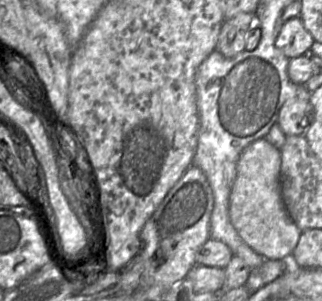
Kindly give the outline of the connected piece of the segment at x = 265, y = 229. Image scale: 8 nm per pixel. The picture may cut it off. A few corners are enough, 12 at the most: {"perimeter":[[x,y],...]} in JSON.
{"perimeter":[[265,137],[237,161],[229,216],[265,259],[290,260],[302,231]]}

